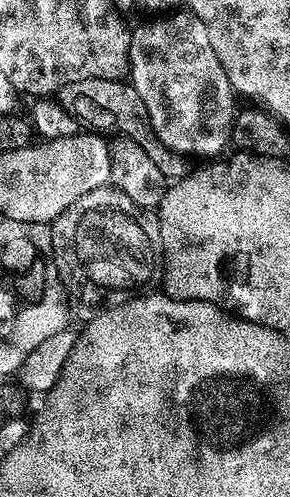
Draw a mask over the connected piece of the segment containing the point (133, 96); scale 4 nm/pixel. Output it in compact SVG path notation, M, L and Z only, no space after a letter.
M85 79L64 85L56 93L56 101L64 111L74 116L83 128L94 133L101 133L106 137L122 136L140 145L148 157L152 157L156 169L164 173L167 181L177 181L191 174L187 156L177 155L172 149L168 149L156 137L156 133L150 124L150 118L144 107L144 101L140 101L140 93L130 86L129 82L121 79Z

